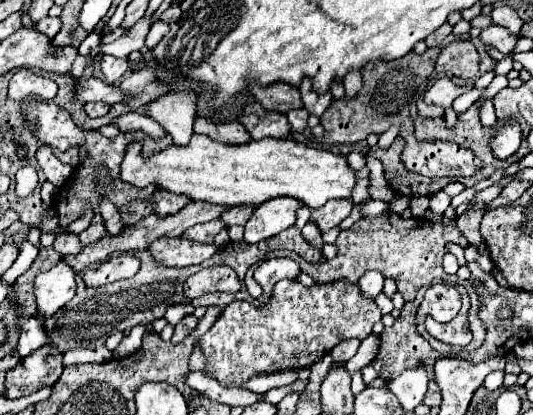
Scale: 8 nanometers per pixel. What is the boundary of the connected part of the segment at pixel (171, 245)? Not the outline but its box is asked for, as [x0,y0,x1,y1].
[149,236,217,266]

